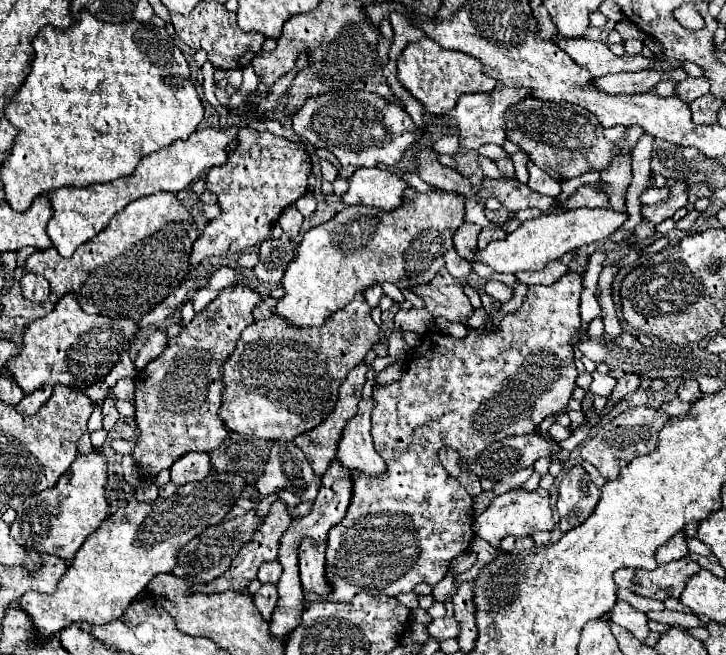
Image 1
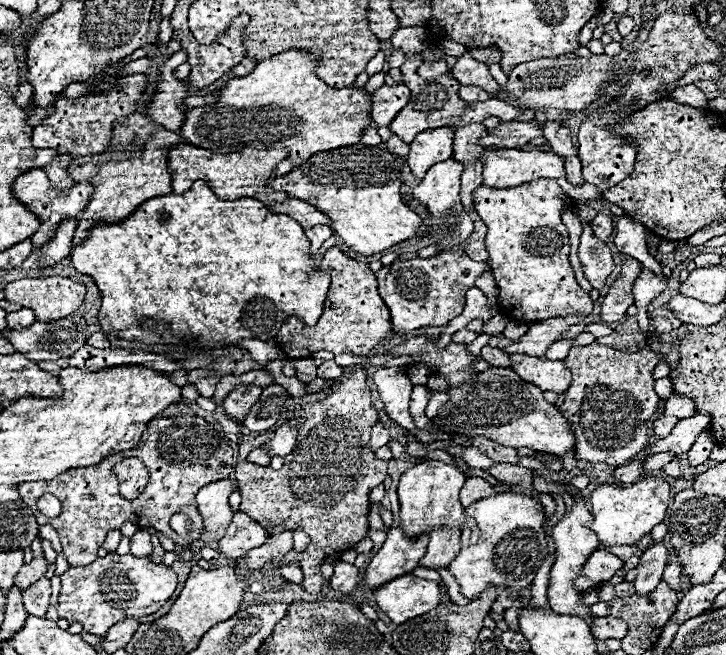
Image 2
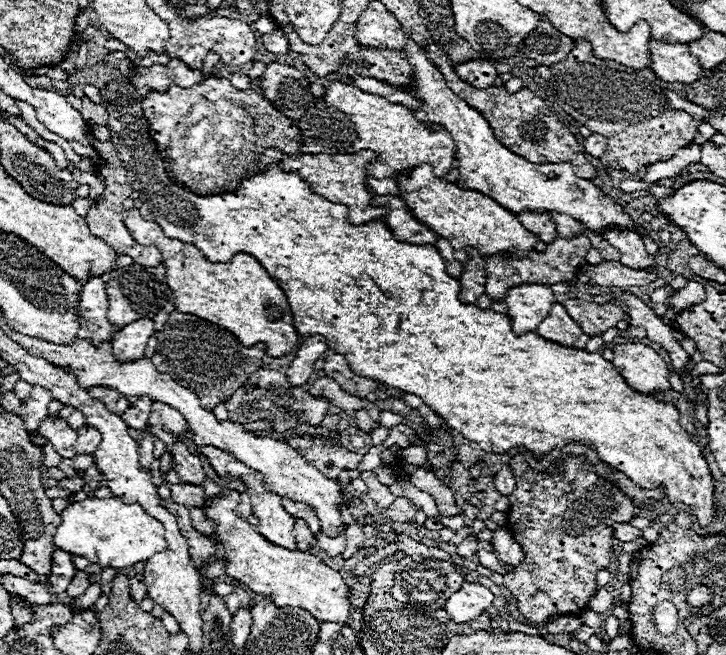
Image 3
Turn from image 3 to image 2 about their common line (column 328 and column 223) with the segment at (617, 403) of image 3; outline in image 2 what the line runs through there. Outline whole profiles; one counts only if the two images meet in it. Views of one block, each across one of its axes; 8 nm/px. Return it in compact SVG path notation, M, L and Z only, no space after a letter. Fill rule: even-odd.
M196 180L190 190L186 190L184 194L168 194L168 196L158 196L158 198L150 198L148 202L144 202L136 212L132 212L124 222L114 224L114 226L106 226L100 224L96 228L92 228L88 240L72 250L72 258L70 258L72 266L76 268L76 272L90 276L100 294L102 294L102 306L100 306L100 326L104 328L104 332L122 338L122 340L136 340L142 344L186 344L186 342L196 342L202 348L220 348L220 346L234 346L240 340L248 340L248 338L258 338L258 340L268 340L274 338L280 330L280 326L286 322L286 318L290 316L298 316L306 326L314 326L322 314L324 308L324 300L326 300L326 292L328 292L328 274L320 272L318 262L314 260L314 256L310 254L310 240L306 238L302 226L298 226L298 222L294 222L290 216L284 214L272 214L268 212L268 208L254 198L242 198L242 200L218 200L214 196L214 192L206 186L204 180ZM144 320L156 320L156 322L164 322L170 326L170 336L158 336L158 332L152 330L144 330L142 322Z

